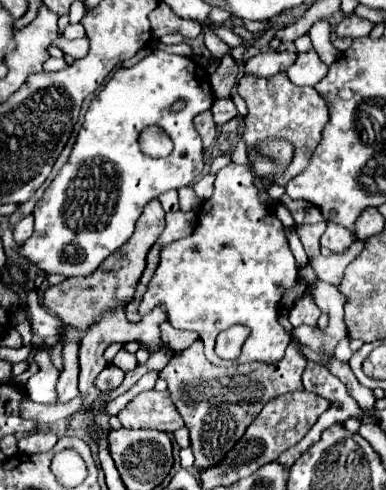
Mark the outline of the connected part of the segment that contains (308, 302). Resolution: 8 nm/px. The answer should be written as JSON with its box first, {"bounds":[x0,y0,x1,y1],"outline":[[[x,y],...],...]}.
{"bounds":[290,293,320,327],"outline":[[[308,293],[304,295],[304,299],[300,299],[300,303],[296,303],[290,311],[290,323],[294,327],[300,327],[300,325],[310,325],[310,327],[316,327],[316,321],[320,317],[320,309],[312,303],[312,299],[308,299]]]}

